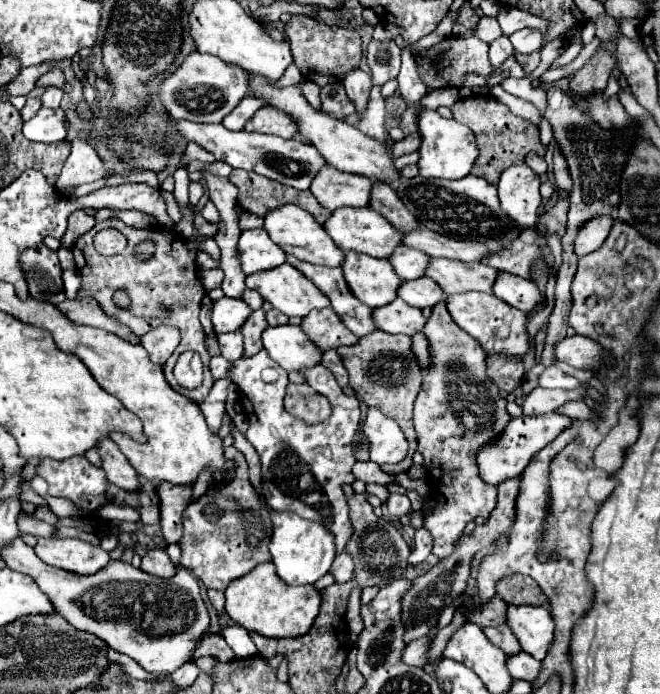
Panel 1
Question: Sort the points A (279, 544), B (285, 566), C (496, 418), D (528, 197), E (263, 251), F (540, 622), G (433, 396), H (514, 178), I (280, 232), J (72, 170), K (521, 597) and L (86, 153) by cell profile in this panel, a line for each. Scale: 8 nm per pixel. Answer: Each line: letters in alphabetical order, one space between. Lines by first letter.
A B
C G
D H
E
F
I
J L
K

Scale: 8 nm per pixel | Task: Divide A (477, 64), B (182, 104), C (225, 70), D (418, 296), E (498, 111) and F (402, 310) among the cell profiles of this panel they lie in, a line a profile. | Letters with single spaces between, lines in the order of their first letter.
A
B C
D
E
F

